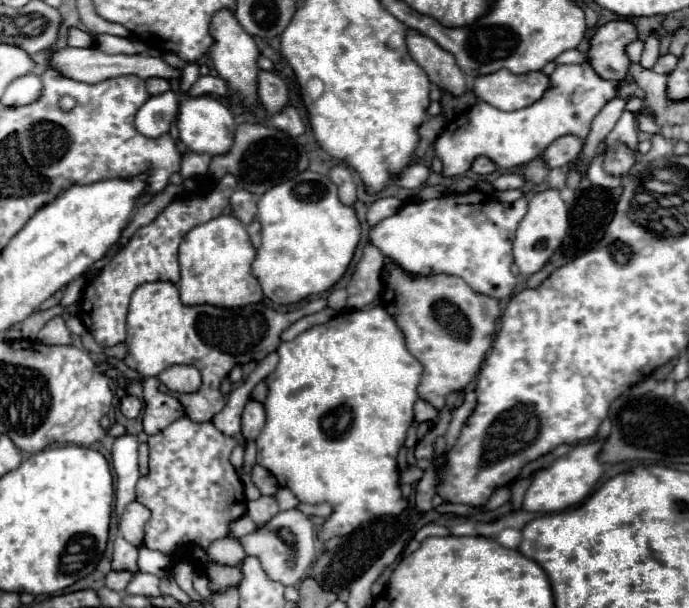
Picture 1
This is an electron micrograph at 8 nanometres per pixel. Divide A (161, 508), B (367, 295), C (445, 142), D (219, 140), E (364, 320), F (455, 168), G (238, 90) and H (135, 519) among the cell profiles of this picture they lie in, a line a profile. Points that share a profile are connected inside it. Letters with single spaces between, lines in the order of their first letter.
A
B
C F
D
E
G
H

